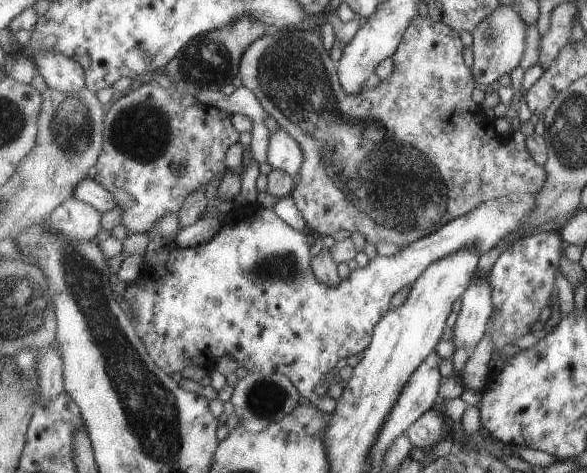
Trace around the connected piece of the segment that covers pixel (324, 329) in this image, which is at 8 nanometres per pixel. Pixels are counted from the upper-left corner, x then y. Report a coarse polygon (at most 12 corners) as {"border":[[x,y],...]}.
{"border":[[494,199],[336,286],[258,203],[146,268],[125,305],[176,374],[232,356],[311,400],[394,295],[488,252],[535,203]]}

